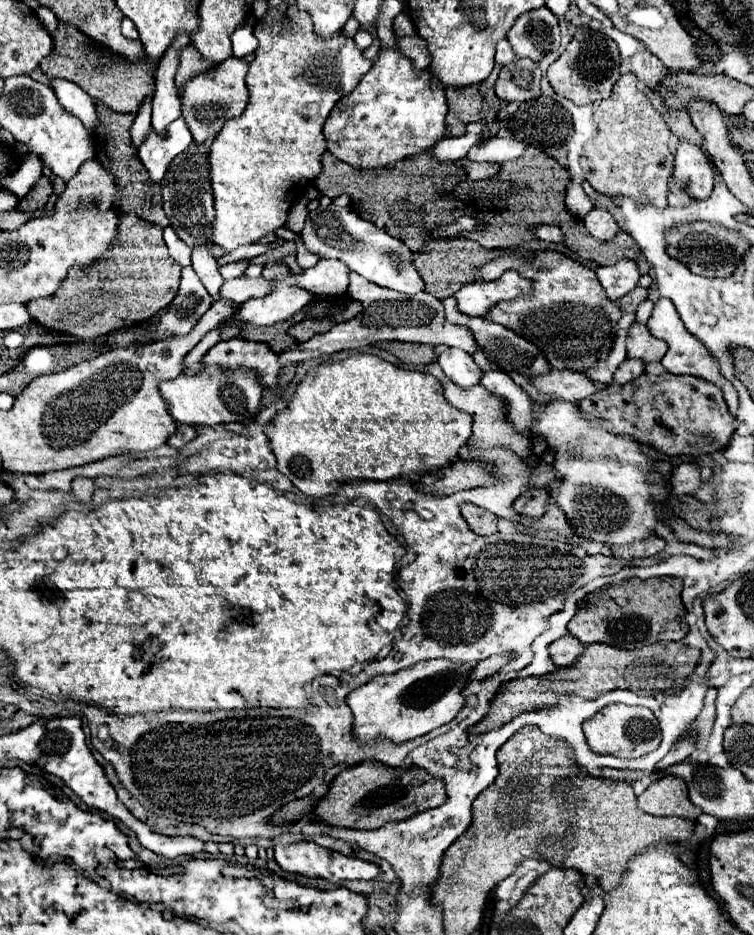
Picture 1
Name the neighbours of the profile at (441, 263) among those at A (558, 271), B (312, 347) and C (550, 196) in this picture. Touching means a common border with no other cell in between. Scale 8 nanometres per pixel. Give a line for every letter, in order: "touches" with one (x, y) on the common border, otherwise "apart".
A: touches (490, 261)
B: touches (433, 295)
C: touches (473, 240)

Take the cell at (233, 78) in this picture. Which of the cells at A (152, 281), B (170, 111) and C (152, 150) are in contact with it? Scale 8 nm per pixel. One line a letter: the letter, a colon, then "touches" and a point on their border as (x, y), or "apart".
A: apart
B: touches (179, 102)
C: touches (188, 127)

